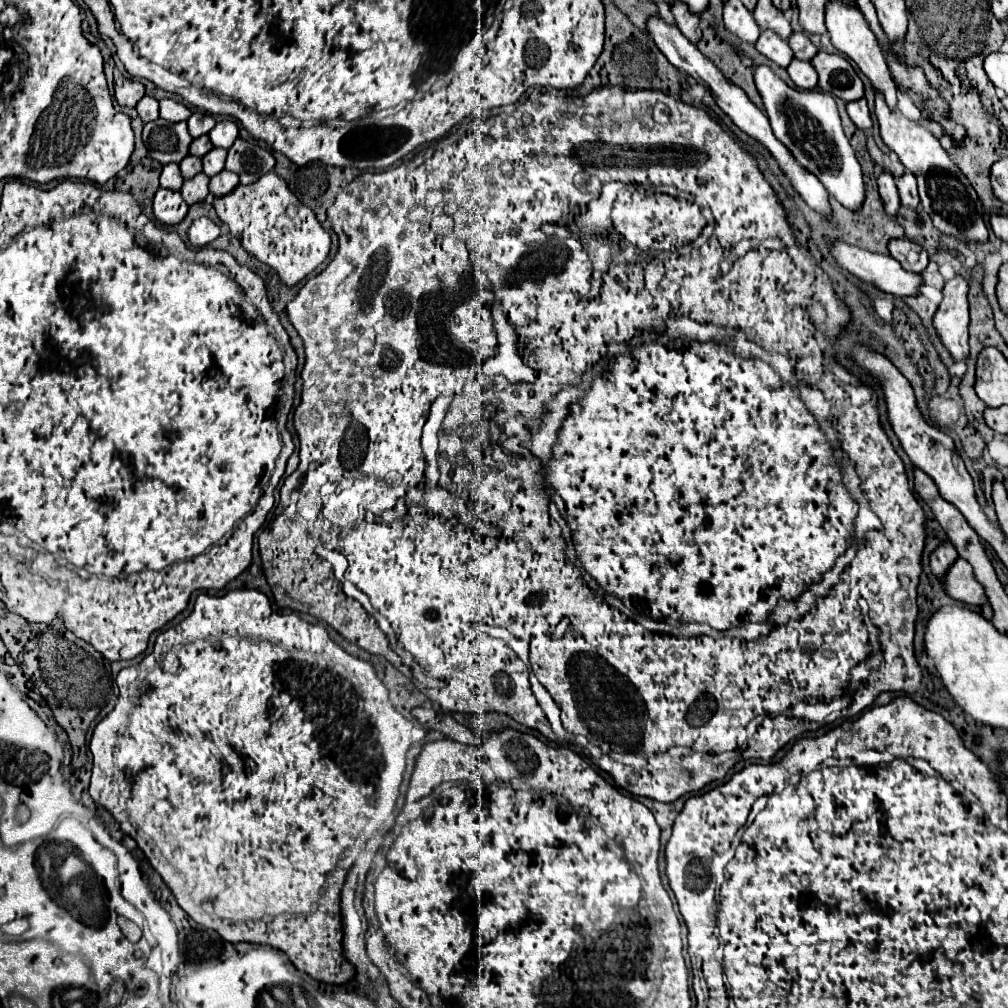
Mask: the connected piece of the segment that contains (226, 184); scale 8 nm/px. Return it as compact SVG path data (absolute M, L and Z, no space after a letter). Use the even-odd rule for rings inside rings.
M222 170L222 172L218 172L216 176L210 178L208 188L214 196L222 196L222 194L228 194L232 188L236 188L236 184L238 184L238 176L234 172Z

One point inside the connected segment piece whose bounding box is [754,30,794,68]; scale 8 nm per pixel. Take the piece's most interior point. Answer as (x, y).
(774, 48)

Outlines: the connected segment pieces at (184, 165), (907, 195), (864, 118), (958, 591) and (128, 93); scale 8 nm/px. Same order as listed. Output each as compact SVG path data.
M186 156L178 166L180 166L180 172L182 172L182 176L186 180L192 178L192 176L196 176L198 172L202 172L202 160L196 158L196 156Z
M904 172L904 174L898 178L896 186L898 186L898 192L900 192L900 200L902 200L902 206L916 210L916 208L920 206L918 188L916 188L916 178L914 178L910 172Z
M866 98L848 102L848 104L846 104L846 112L848 112L850 120L852 120L860 130L866 130L866 128L872 126L870 112L868 112L868 106L866 106Z
M958 558L954 564L950 564L948 572L940 578L940 582L946 594L958 602L964 602L970 606L980 606L986 602L984 588L976 582L972 574L972 566L964 558Z
M114 70L114 96L120 106L136 106L136 102L144 96L144 84L138 80L128 80Z

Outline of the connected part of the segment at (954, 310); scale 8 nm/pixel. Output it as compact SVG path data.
M956 276L944 286L944 300L934 314L934 330L954 362L968 360L968 284Z

